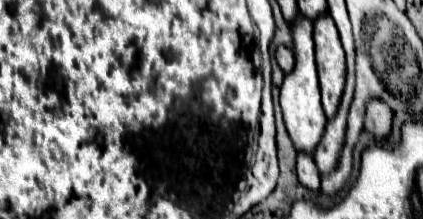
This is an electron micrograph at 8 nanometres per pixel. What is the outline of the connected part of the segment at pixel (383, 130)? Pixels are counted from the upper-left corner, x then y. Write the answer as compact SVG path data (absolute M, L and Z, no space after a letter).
M369 100L367 102L367 116L365 116L365 130L375 136L377 140L387 138L391 134L393 126L393 114L389 106L381 100Z

